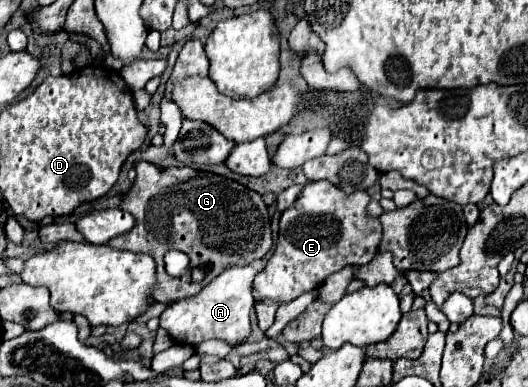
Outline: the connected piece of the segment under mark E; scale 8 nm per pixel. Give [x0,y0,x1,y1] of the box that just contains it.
[254,180,382,330]

